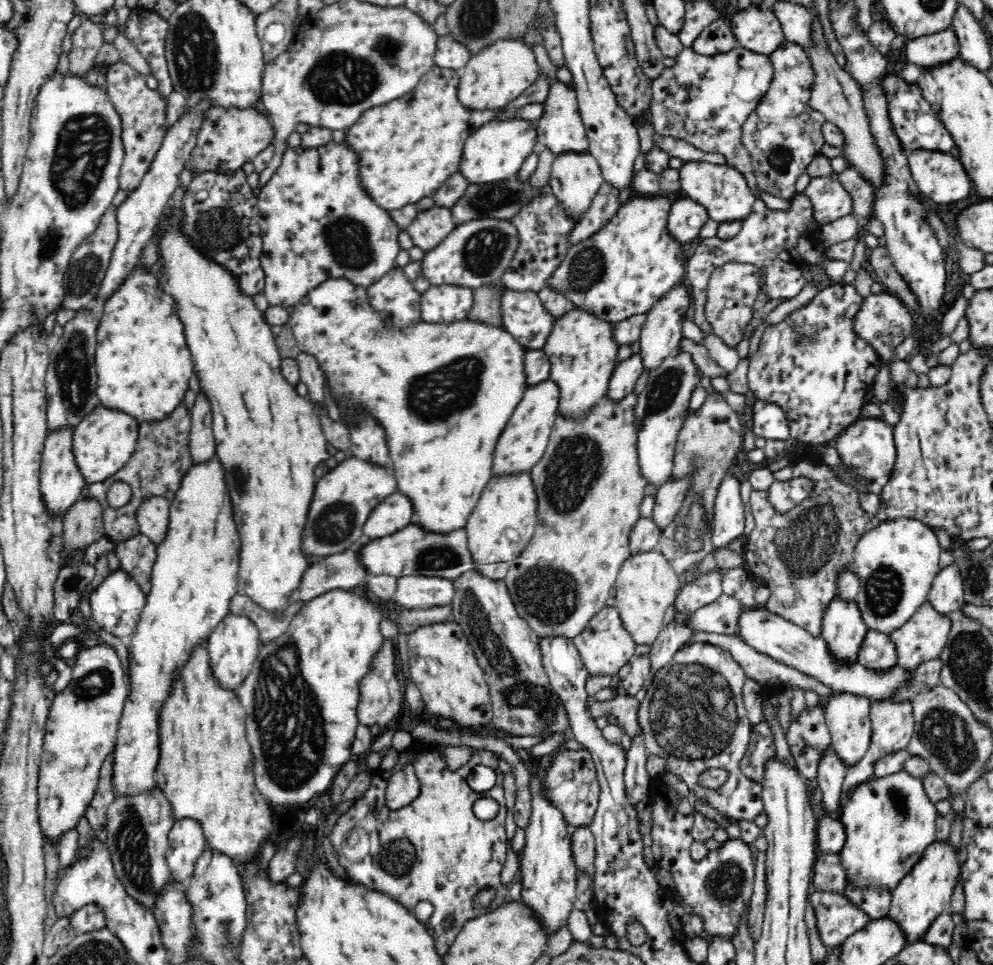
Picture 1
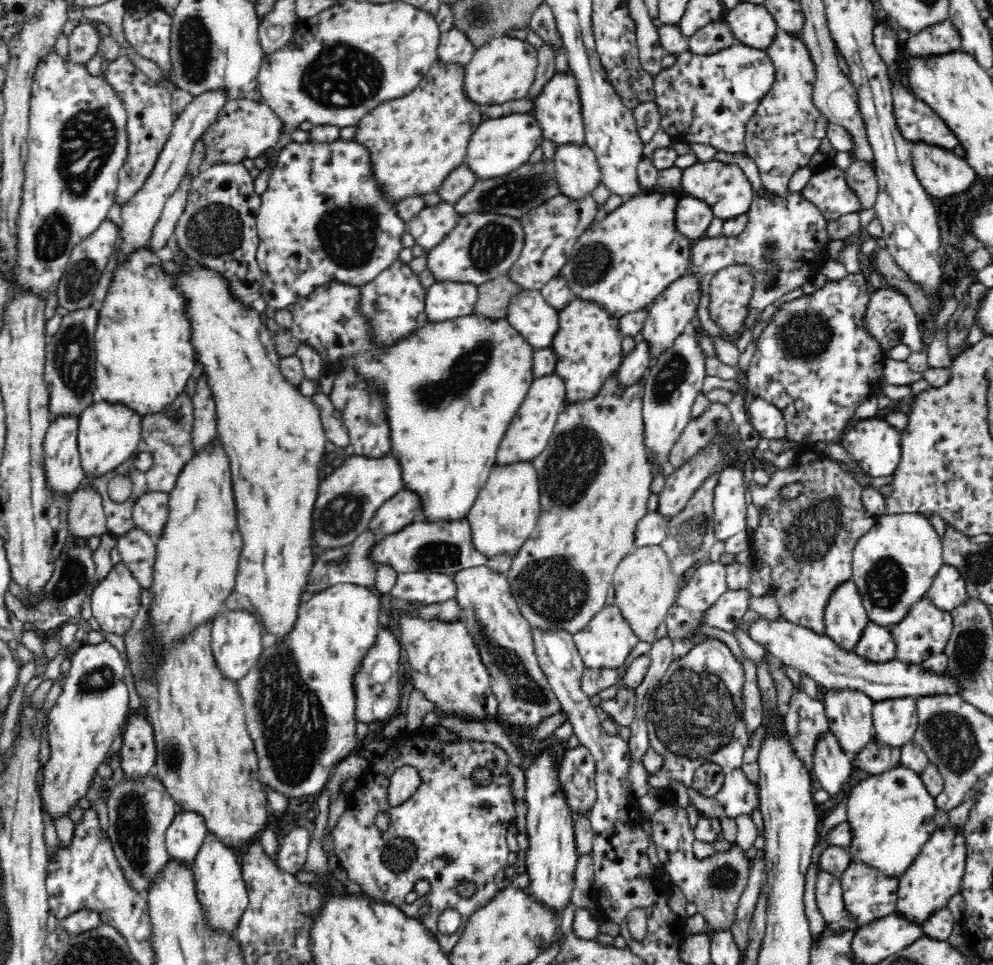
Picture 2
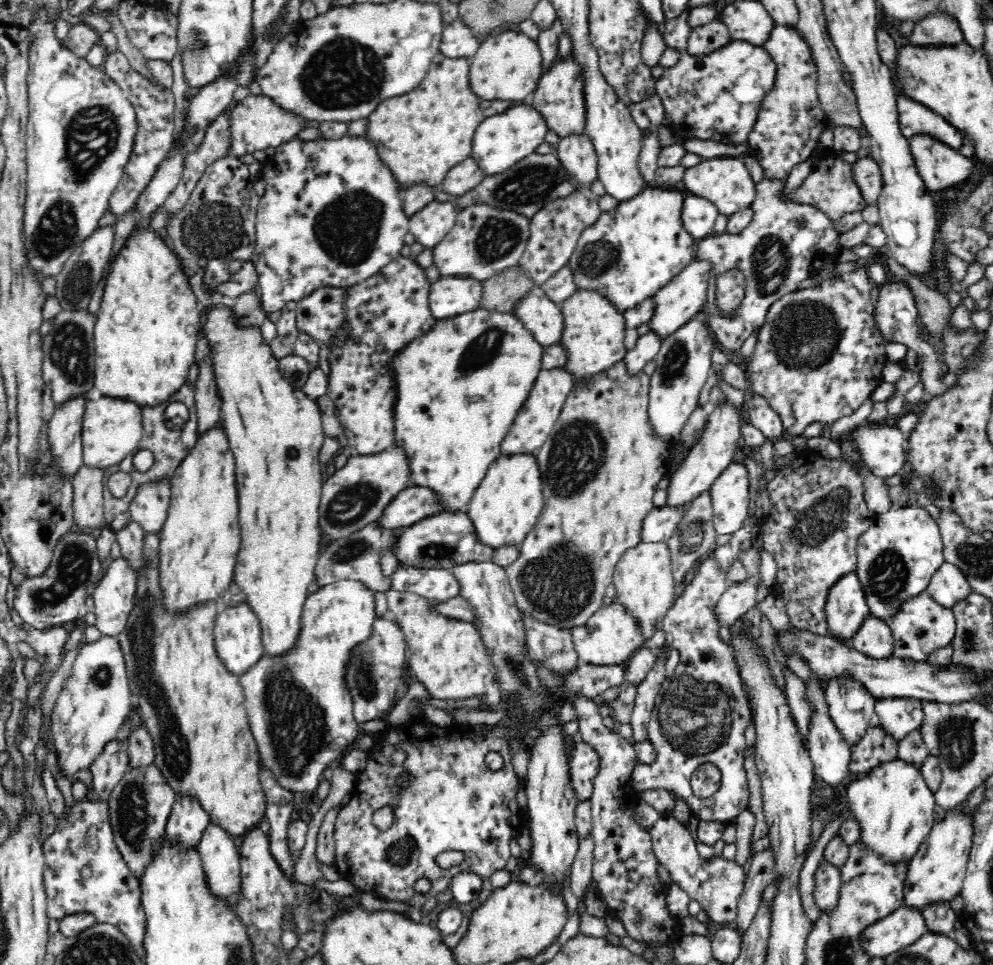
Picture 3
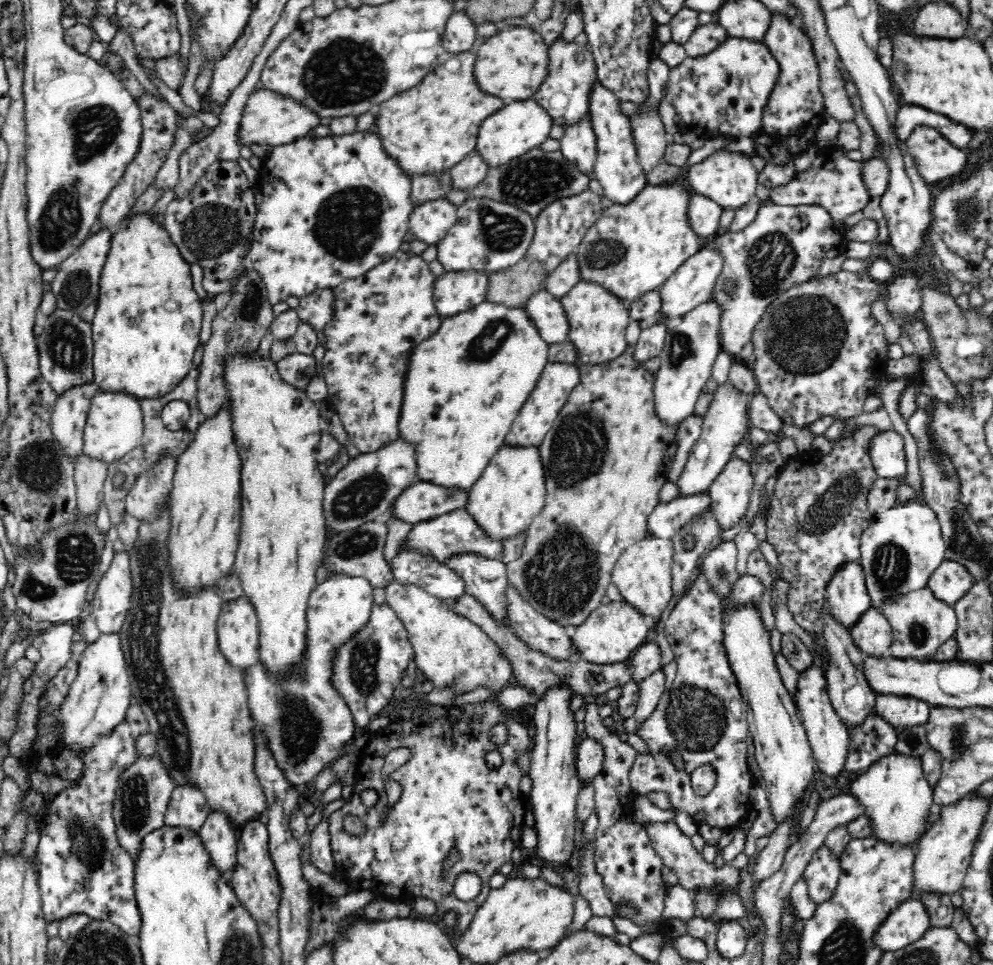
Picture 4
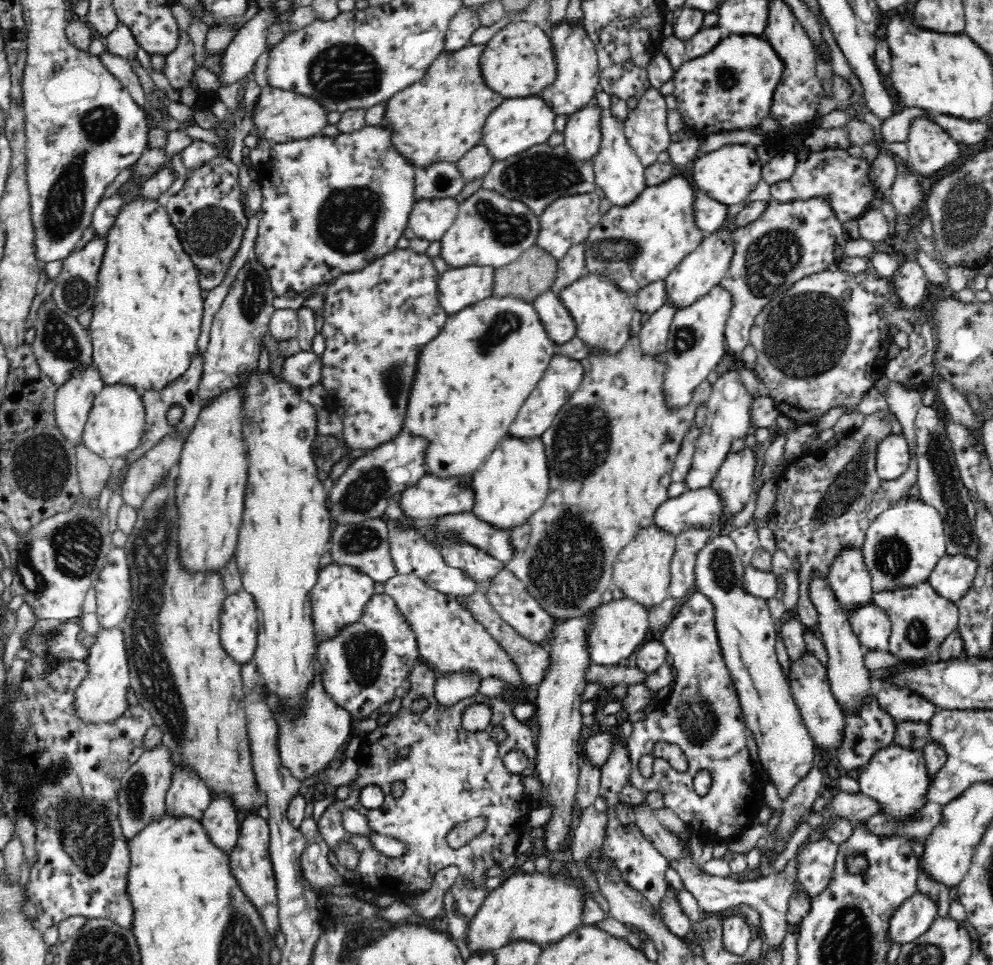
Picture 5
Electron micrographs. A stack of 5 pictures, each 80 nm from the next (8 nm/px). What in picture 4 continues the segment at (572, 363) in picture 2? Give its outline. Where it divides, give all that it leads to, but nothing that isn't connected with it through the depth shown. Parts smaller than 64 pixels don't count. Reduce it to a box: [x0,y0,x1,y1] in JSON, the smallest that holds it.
[560,279,632,365]

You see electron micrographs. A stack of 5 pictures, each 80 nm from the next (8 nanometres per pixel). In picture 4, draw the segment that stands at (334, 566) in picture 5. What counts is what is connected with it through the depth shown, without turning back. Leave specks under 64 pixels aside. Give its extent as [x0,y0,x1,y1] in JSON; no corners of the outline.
[245,573,374,786]

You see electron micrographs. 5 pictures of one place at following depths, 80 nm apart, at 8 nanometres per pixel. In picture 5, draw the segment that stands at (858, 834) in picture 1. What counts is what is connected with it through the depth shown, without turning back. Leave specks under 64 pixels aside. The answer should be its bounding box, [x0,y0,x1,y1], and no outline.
[858,740,930,817]

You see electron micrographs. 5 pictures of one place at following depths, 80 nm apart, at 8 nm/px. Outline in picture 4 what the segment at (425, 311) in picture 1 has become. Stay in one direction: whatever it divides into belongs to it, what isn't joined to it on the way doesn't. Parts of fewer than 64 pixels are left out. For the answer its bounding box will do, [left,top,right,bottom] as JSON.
[434,270,489,317]

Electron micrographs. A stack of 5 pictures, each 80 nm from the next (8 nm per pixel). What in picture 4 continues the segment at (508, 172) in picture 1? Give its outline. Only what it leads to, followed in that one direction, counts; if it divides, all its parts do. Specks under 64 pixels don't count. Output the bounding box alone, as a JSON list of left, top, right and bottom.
[476,97,552,168]

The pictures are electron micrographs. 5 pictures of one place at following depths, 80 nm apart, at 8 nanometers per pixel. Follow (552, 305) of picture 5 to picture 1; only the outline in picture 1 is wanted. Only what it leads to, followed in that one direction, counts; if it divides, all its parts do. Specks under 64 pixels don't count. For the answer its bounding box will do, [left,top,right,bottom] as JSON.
[501,289,556,349]

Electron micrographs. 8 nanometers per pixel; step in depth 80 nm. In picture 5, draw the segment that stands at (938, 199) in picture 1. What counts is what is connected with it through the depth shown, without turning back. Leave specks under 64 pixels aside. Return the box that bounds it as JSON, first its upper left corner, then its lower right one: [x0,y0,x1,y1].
[905,115,960,181]

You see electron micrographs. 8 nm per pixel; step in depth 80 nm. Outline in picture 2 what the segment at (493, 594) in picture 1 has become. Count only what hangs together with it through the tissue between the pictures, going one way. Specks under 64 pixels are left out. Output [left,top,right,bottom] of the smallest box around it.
[453,565,561,729]

